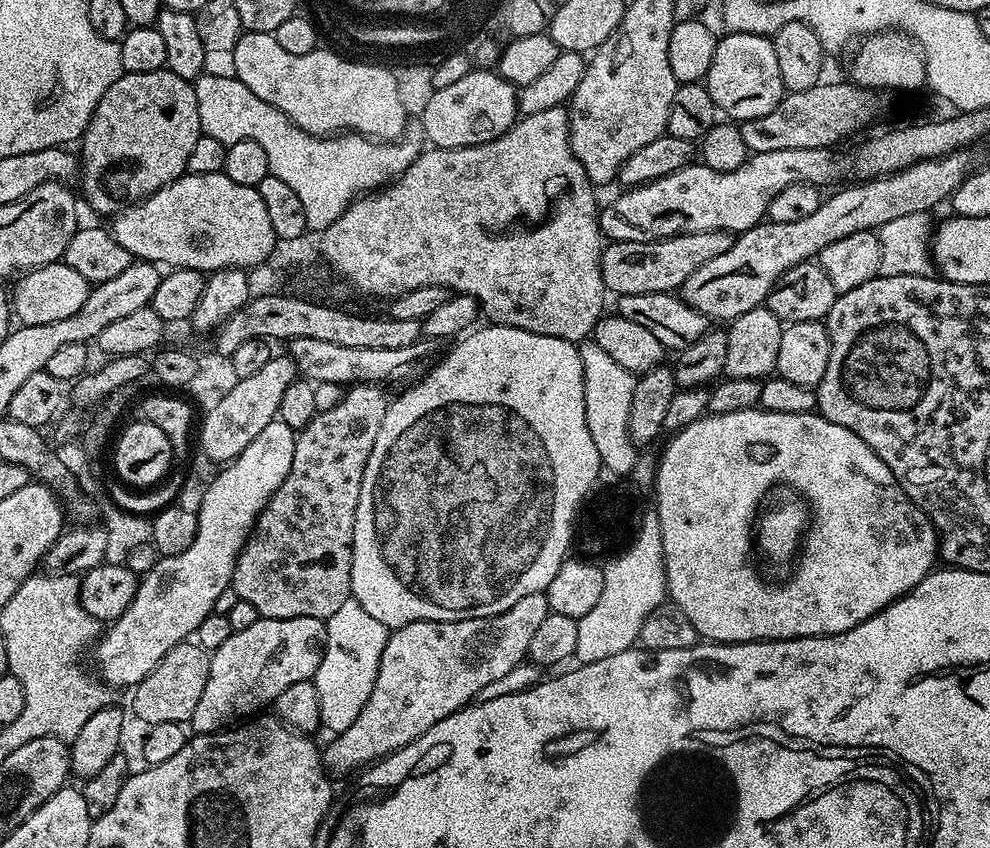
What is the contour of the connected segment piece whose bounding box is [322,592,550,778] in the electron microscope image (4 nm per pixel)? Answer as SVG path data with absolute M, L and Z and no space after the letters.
M535 592L526 594L526 598L522 598L510 610L497 616L489 616L486 620L419 620L395 629L389 635L386 650L382 650L378 678L362 714L345 732L333 735L328 749L323 749L324 771L332 778L348 776L356 771L359 773L377 760L410 746L410 742L422 738L426 730L430 730L450 714L468 707L484 694L479 692L506 679L520 663L525 663L530 638L534 638L538 626L546 622L549 611L547 595Z

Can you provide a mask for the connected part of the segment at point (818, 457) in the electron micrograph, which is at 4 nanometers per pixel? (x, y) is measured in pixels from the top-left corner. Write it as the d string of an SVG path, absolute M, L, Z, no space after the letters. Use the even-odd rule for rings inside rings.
M755 406L734 410L732 413L705 414L680 432L671 433L667 439L668 445L665 446L664 453L659 453L658 456L654 485L654 493L656 492L654 511L658 514L658 522L662 530L667 595L671 603L680 608L682 614L686 614L686 618L690 618L697 637L705 641L718 644L745 644L751 640L793 640L842 634L866 622L866 618L878 614L895 600L902 599L911 588L918 586L918 582L922 582L922 578L926 578L929 572L937 567L938 533L929 522L928 515L900 489L900 485L892 476L891 470L882 462L882 458L878 458L878 454L874 454L874 450L866 446L866 442L862 442L858 434L846 430L846 426L838 426L830 422L825 416L820 415L819 411L813 410L806 414L774 414L765 408ZM779 484L785 484L786 487L801 492L796 494L803 497L810 509L810 531L802 541L802 551L798 556L800 565L797 566L796 573L785 584L767 584L750 565L744 564L744 559L747 558L748 551L754 548L756 507L759 506L760 499Z

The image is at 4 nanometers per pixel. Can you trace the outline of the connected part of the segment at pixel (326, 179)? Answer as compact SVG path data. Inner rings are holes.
M201 74L196 77L194 87L201 133L227 145L243 140L258 142L258 146L266 150L271 175L282 178L282 182L298 194L302 210L306 210L308 232L312 234L323 234L361 194L400 177L422 151L422 132L416 126L409 127L399 140L391 142L369 140L359 134L311 136L286 118L282 110L270 106L270 102L262 102L262 98L240 80Z

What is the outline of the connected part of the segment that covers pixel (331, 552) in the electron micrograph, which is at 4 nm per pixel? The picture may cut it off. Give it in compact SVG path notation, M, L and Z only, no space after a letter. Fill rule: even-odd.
M353 384L341 395L338 406L330 406L325 412L317 411L315 418L299 429L297 436L300 437L292 448L292 460L287 461L286 478L261 510L252 535L238 554L232 575L230 586L236 592L236 599L250 602L261 618L318 618L327 622L334 610L352 596L354 518L366 462L370 450L374 450L378 430L382 430L382 418L386 418L390 403L390 396L382 389L375 384Z

